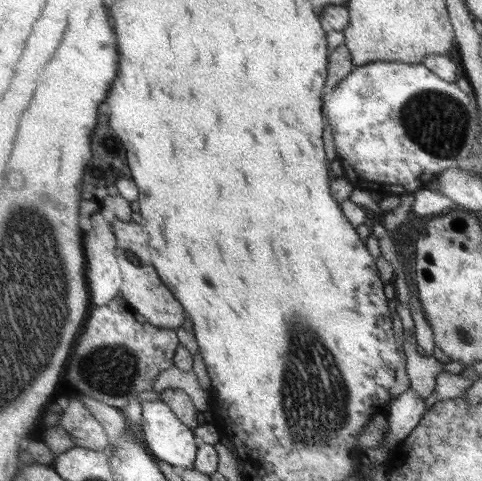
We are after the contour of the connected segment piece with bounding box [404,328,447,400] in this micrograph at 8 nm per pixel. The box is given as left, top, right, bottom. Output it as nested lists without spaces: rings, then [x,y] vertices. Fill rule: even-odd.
[[[404,331],[404,352],[406,352],[406,370],[411,377],[411,388],[420,399],[427,399],[435,392],[436,377],[441,373],[446,365],[447,359],[439,355],[433,357],[421,356],[416,350],[417,342],[415,332]]]

